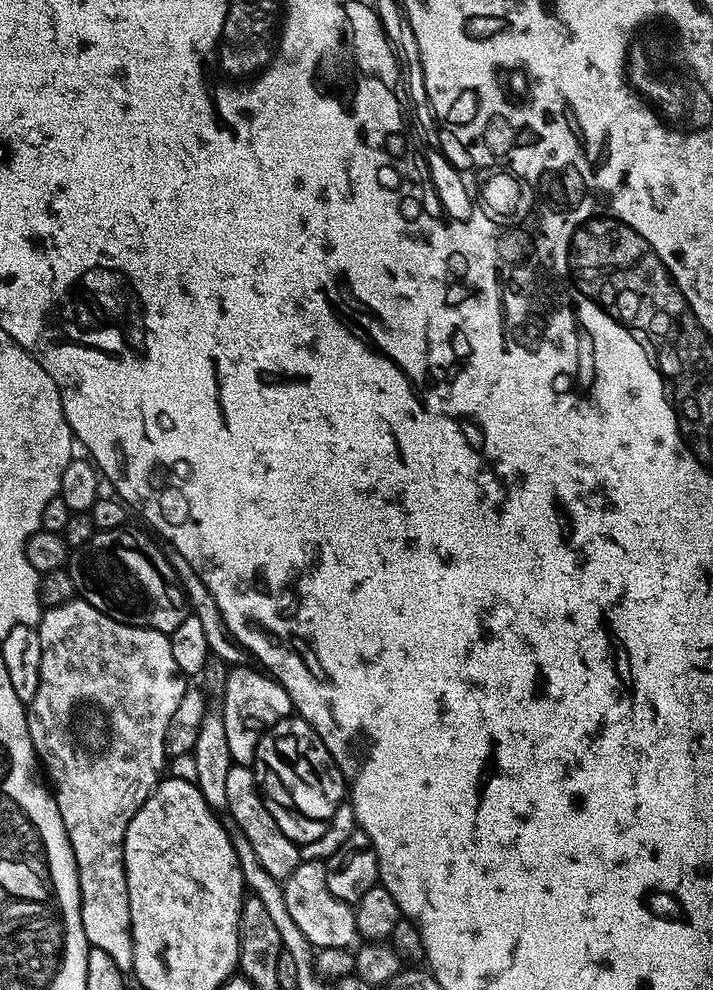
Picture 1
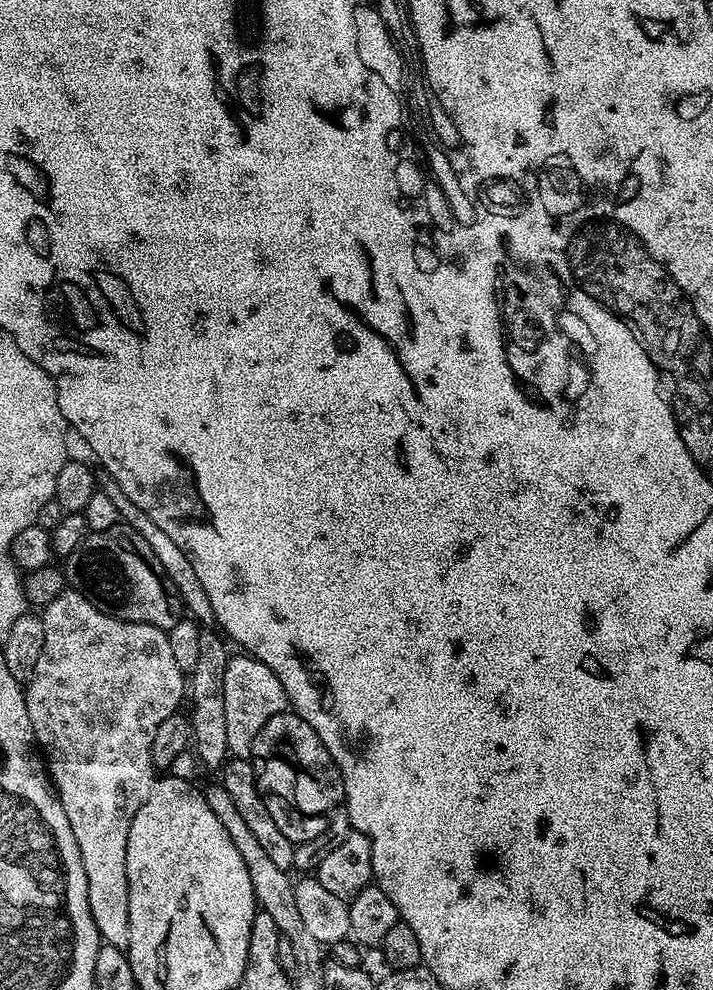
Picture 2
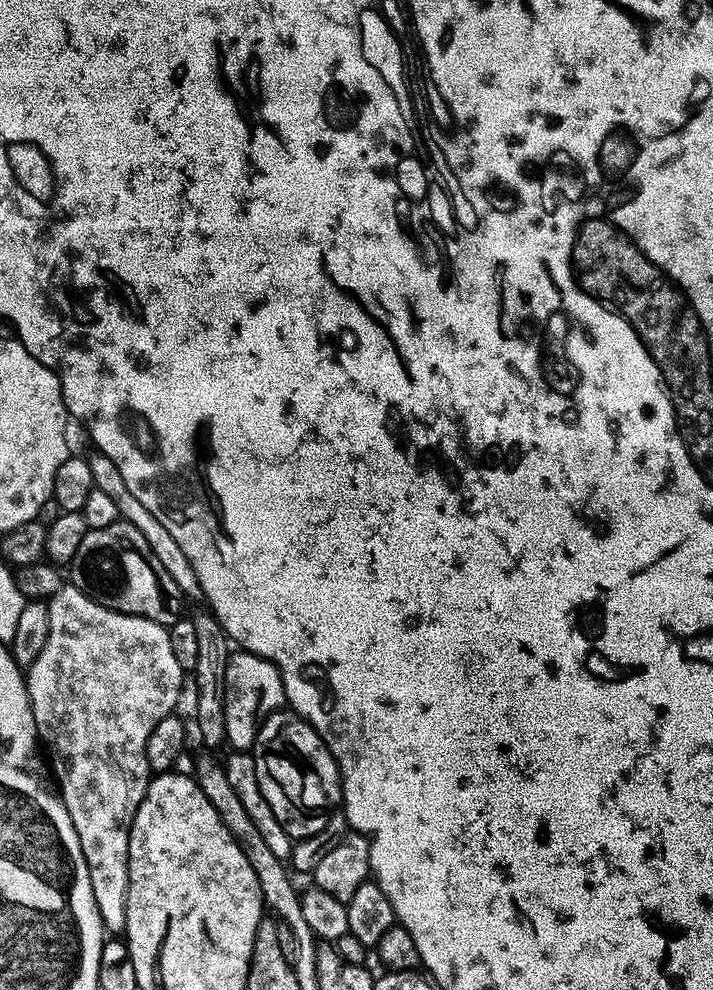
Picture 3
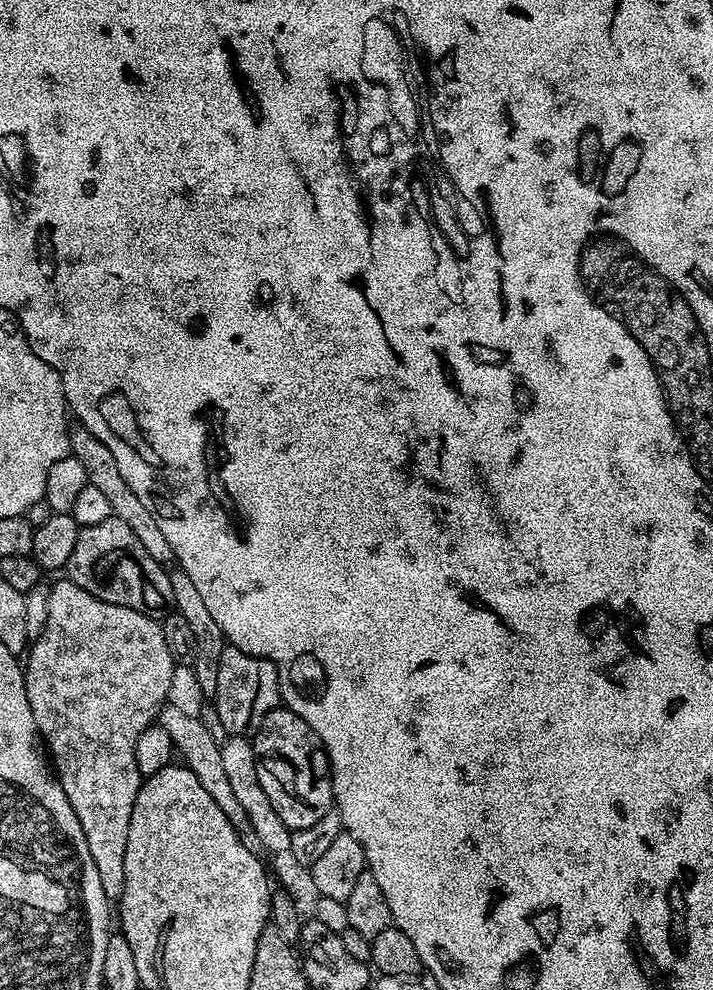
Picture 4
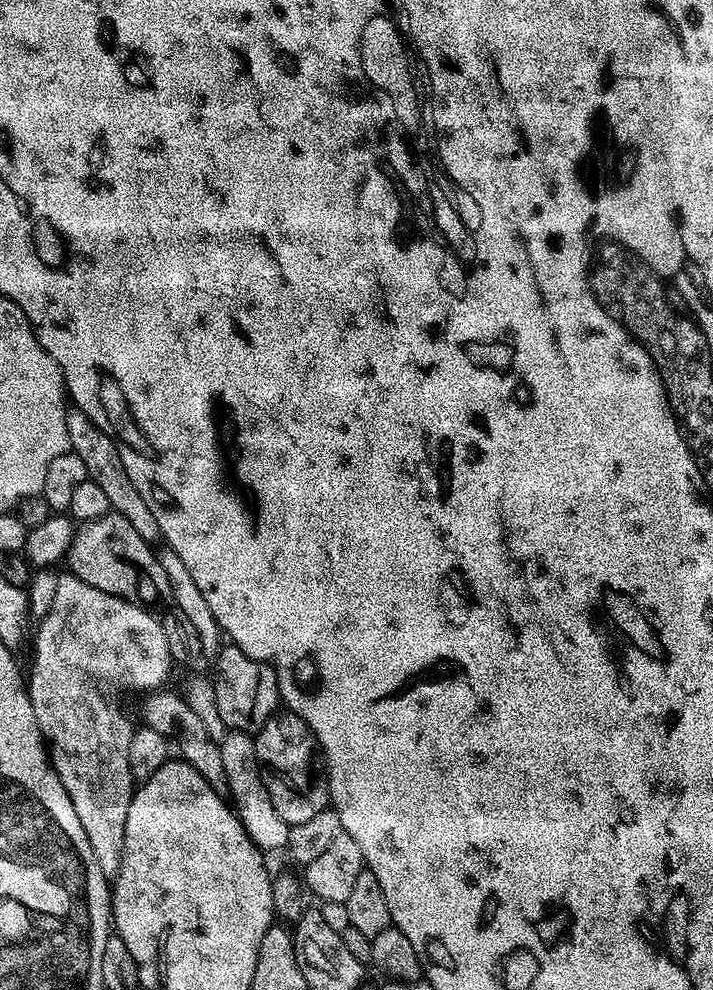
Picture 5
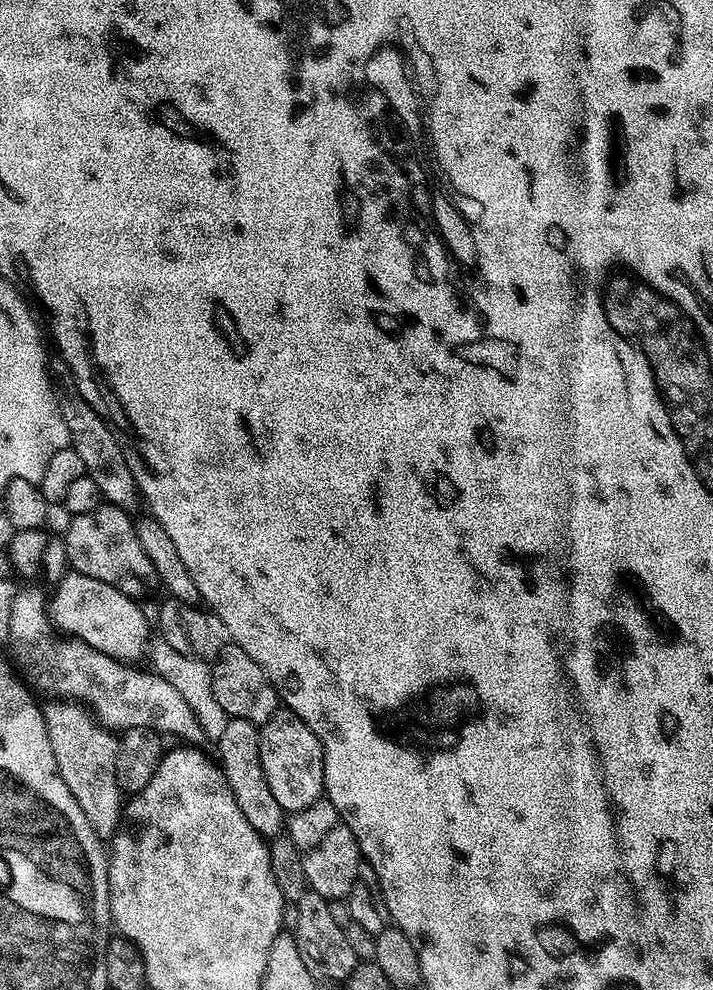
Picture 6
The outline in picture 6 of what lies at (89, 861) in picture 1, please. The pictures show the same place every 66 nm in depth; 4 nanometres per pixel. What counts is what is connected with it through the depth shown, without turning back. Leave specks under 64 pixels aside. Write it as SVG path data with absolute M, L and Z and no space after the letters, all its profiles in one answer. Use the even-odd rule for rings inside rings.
M71 570L54 585L53 592L56 593L53 596L51 593L48 615L57 633L83 640L94 650L116 660L140 662L143 656L145 659L150 644L147 640L148 620L133 597L114 590L114 586L106 586L106 582L98 582L98 578ZM56 698L45 703L42 711L62 782L70 786L70 794L82 806L82 814L86 814L86 822L90 822L96 835L115 836L122 819L122 789L116 781L117 737L82 704Z

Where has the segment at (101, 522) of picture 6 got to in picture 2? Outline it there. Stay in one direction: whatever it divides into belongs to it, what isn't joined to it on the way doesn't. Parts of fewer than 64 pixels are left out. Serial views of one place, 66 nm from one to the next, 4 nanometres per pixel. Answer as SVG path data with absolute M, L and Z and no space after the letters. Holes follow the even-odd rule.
M127 526L88 535L82 546L63 561L62 571L71 591L80 592L95 608L119 620L167 630L180 621L185 611L184 599L162 570L154 550L146 546L146 538Z

